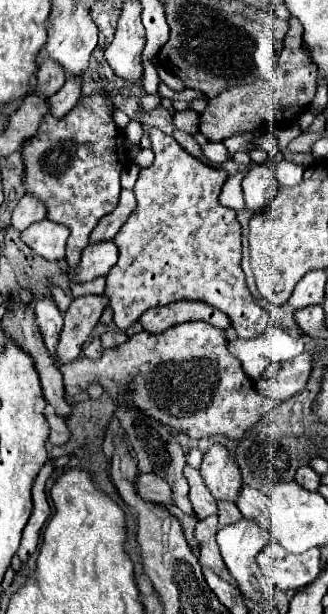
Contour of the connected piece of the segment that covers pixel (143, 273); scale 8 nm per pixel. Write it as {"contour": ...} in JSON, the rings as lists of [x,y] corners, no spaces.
{"contour":[[[151,128],[151,142],[153,142],[153,152],[155,152],[155,162],[153,162],[149,168],[143,168],[143,170],[141,170],[139,180],[137,180],[137,184],[135,184],[133,188],[135,198],[137,198],[137,208],[135,208],[135,212],[131,212],[131,216],[129,216],[129,220],[123,224],[121,232],[113,238],[113,242],[117,242],[117,248],[119,248],[119,260],[117,260],[117,264],[115,264],[115,266],[111,268],[111,272],[109,272],[109,294],[107,294],[107,296],[109,296],[109,300],[111,300],[111,310],[113,310],[113,322],[115,322],[115,326],[117,326],[119,330],[125,330],[125,328],[131,326],[133,322],[137,322],[139,316],[141,316],[145,310],[155,308],[155,306],[165,306],[165,304],[169,304],[169,302],[187,298],[187,300],[201,300],[201,302],[207,302],[207,304],[219,308],[223,314],[227,314],[229,320],[231,320],[233,330],[237,332],[237,338],[255,338],[255,336],[263,334],[263,332],[267,330],[271,318],[269,318],[269,314],[255,302],[255,298],[251,296],[249,288],[245,286],[245,274],[243,274],[243,270],[241,270],[241,266],[239,266],[239,262],[241,262],[241,258],[239,258],[239,254],[241,254],[241,226],[239,226],[239,222],[237,222],[237,212],[219,204],[219,194],[221,194],[221,188],[223,188],[223,184],[225,184],[225,180],[227,180],[227,172],[225,172],[223,168],[211,168],[211,166],[203,164],[201,160],[193,158],[191,154],[187,154],[187,152],[177,144],[175,138],[163,134],[159,128]]]}

